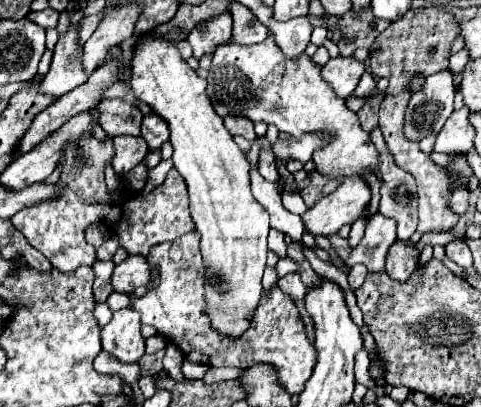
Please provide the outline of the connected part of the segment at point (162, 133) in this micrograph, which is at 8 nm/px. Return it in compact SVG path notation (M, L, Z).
M146 114L142 120L142 136L148 142L149 151L158 149L170 138L168 124L156 114Z

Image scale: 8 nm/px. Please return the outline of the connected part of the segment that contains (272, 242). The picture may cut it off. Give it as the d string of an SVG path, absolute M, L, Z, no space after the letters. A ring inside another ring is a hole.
M270 230L270 236L268 236L268 248L274 250L280 258L286 256L286 242L284 242L284 234L278 232L278 230Z

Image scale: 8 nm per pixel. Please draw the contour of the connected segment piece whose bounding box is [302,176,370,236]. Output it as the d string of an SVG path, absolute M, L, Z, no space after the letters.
M346 178L334 194L320 198L302 214L304 230L312 236L336 234L344 224L354 224L370 202L370 186L358 178Z

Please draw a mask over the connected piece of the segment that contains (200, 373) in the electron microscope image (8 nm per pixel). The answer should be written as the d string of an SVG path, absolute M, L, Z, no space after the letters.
M185 359L183 361L181 371L182 374L185 376L190 376L188 379L202 379L205 373L210 369L210 366L206 366L205 364L198 364L198 363L187 363L185 361L189 361Z

